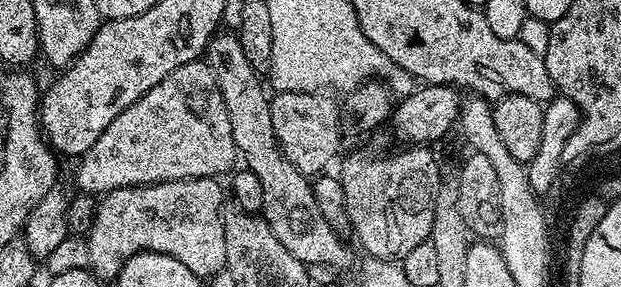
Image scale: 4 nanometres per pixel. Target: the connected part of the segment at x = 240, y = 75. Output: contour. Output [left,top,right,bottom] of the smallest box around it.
[203,34,353,269]

